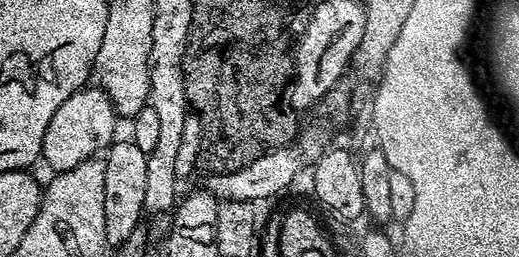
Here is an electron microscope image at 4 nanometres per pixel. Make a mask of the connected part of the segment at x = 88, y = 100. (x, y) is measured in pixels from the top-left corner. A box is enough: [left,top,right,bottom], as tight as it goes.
[41,85,120,173]

